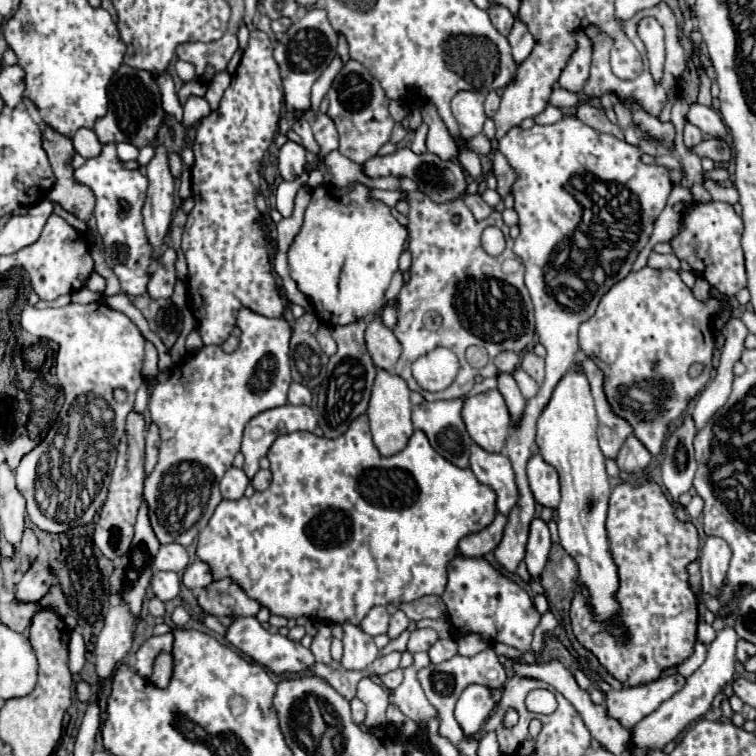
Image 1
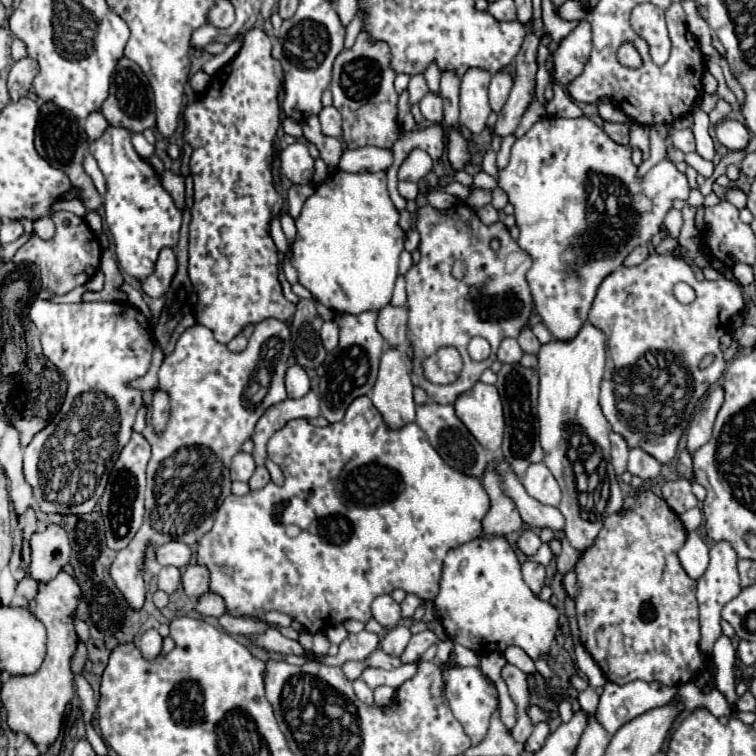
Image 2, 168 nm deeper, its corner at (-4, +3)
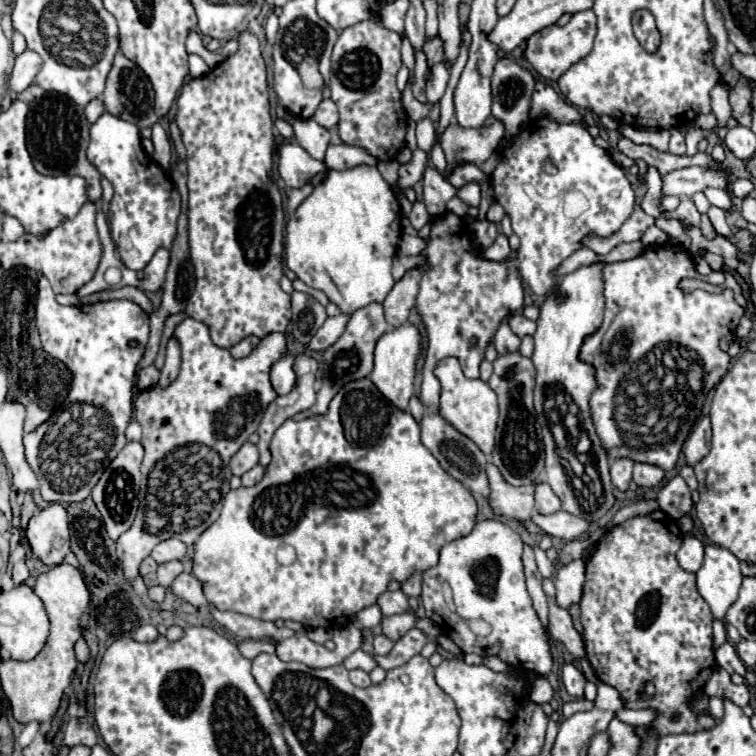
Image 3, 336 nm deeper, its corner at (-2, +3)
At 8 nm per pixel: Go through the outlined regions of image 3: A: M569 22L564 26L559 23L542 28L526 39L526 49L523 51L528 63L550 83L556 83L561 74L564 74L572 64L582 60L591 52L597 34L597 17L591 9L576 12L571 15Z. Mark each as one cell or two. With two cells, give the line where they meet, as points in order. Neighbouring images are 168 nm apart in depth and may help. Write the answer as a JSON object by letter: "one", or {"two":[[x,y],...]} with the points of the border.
{"A":"one"}

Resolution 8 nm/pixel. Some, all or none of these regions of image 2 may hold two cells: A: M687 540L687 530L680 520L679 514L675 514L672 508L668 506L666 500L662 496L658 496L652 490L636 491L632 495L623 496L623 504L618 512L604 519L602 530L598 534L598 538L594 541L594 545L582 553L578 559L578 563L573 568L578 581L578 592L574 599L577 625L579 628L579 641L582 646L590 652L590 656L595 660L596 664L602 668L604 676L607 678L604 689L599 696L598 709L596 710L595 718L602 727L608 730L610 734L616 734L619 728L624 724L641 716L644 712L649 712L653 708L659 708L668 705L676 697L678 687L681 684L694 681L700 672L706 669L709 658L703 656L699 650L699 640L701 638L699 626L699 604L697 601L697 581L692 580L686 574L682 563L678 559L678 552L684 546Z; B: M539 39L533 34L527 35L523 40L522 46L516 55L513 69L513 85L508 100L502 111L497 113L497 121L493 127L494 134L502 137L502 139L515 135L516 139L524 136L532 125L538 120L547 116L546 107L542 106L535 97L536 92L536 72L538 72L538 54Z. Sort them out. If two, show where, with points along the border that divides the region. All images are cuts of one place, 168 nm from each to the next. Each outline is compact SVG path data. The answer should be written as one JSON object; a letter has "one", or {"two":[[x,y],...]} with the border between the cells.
{"A":{"two":[[608,681],[622,684],[636,679],[644,679],[646,681],[655,680],[678,686]]},"B":{"two":[[534,96],[513,131],[514,134]]}}

